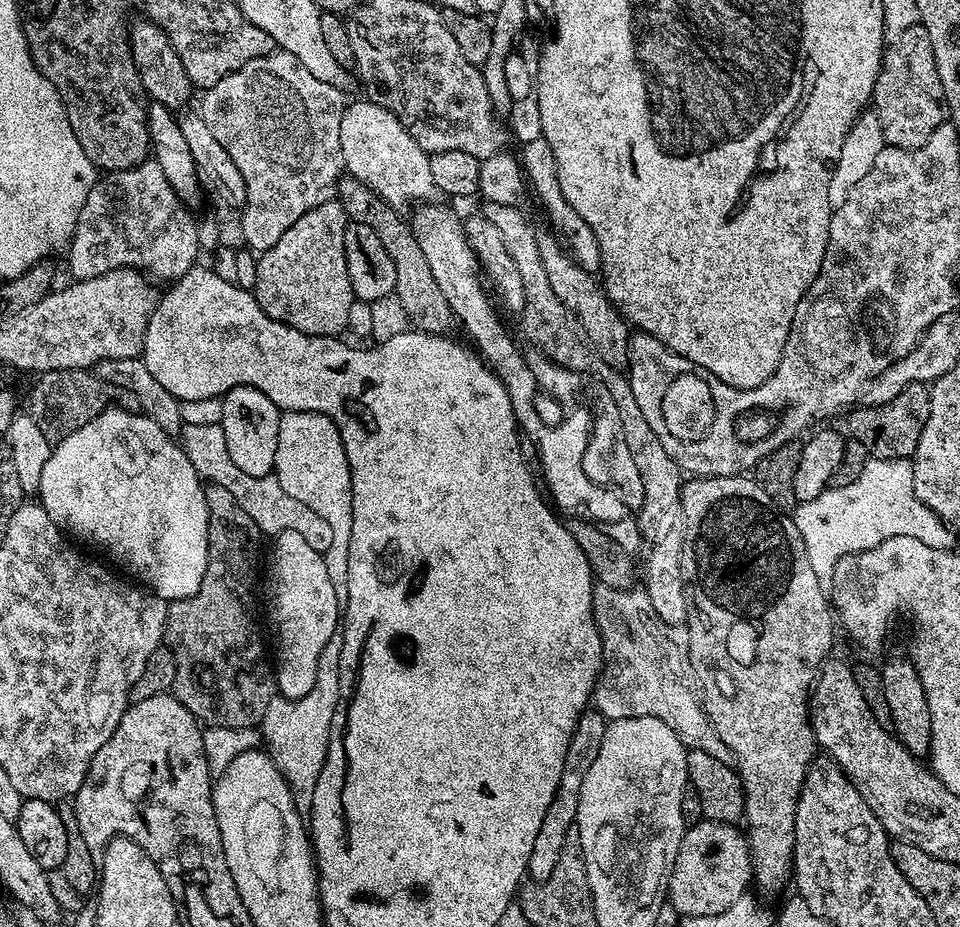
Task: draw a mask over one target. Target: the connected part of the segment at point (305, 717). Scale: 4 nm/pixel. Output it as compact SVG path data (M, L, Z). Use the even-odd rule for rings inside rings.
M337 634L330 642L326 642L326 650L322 650L322 658L318 658L318 678L313 689L300 699L277 698L270 702L262 721L262 740L272 760L280 767L280 772L292 791L292 801L301 810L311 809L314 802L314 786L318 786L318 774L322 774L322 766L326 762L328 743L334 731L336 712L340 708L340 655L344 645L343 635Z

